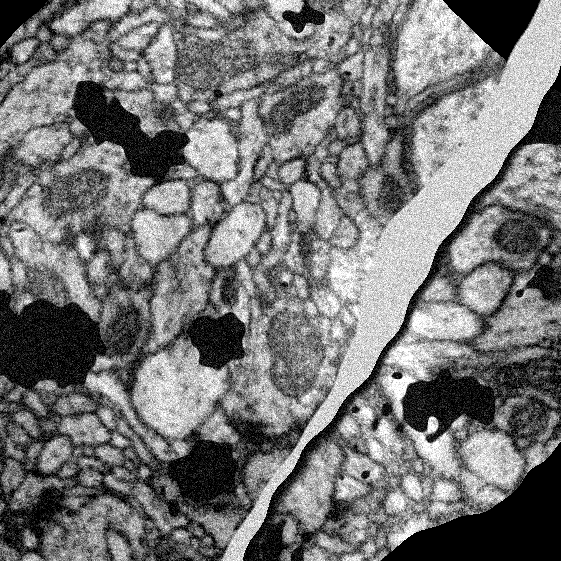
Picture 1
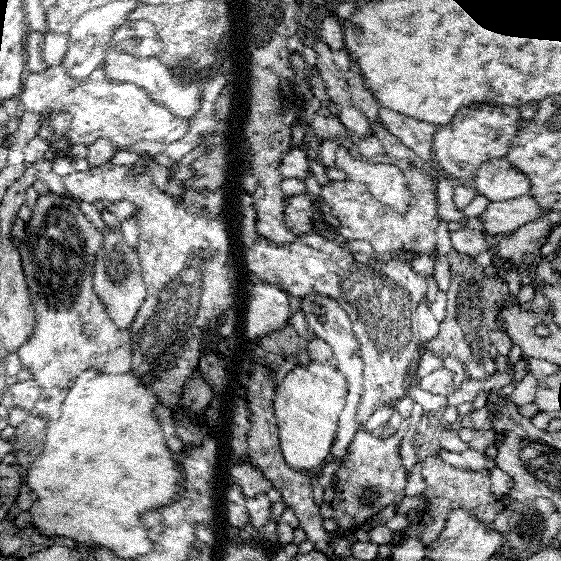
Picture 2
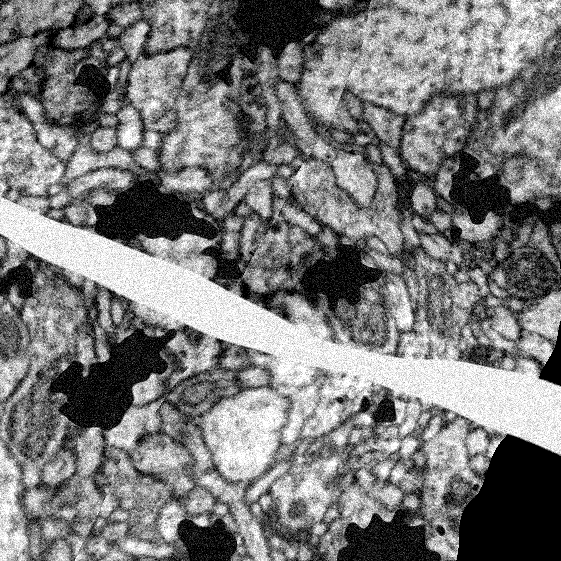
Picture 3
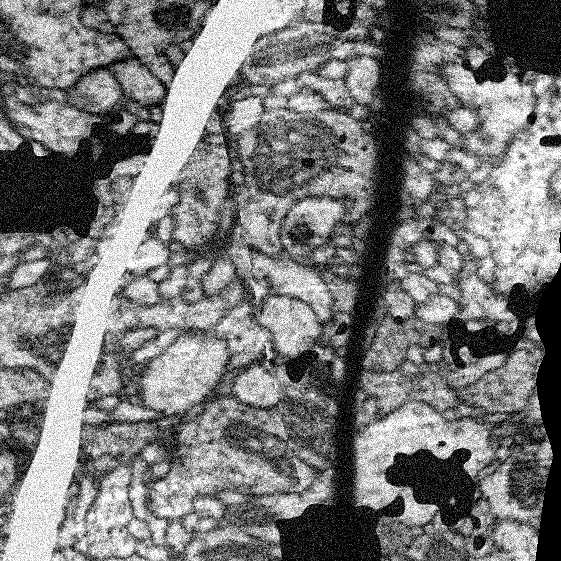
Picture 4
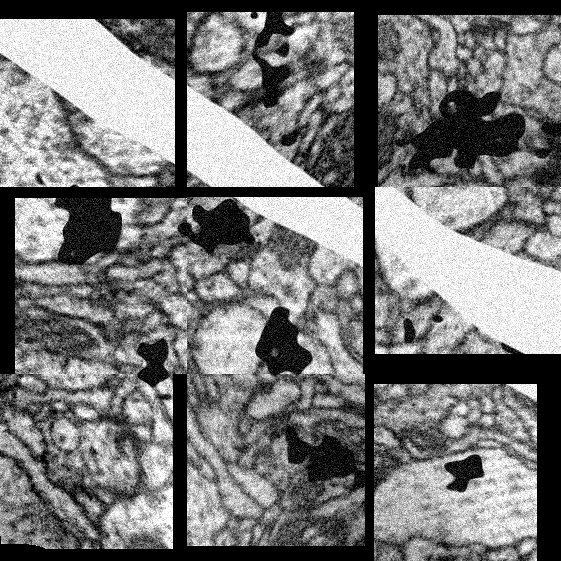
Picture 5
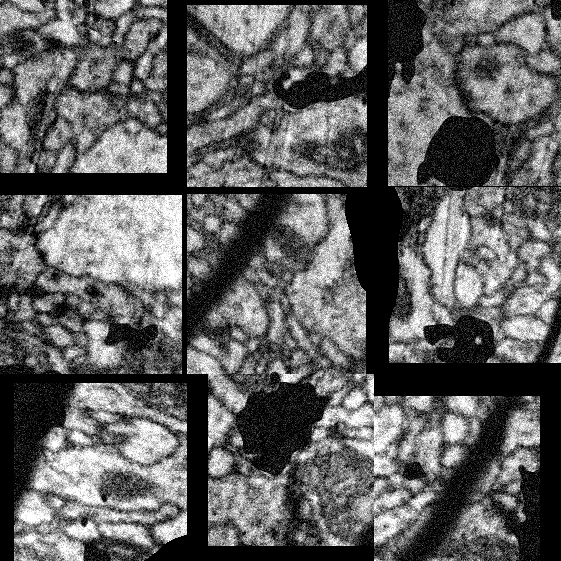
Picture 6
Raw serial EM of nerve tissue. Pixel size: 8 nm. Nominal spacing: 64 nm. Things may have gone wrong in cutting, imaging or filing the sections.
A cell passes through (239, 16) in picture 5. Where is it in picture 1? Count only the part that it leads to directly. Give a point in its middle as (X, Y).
(440, 320)

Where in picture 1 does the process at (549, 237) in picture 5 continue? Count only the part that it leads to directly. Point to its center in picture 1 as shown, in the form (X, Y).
(55, 452)

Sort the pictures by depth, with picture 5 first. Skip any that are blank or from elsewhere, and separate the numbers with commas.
5, 3, 2, 4, 6, 1

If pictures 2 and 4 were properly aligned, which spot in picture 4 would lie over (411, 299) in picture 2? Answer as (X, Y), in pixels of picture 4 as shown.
(273, 124)

